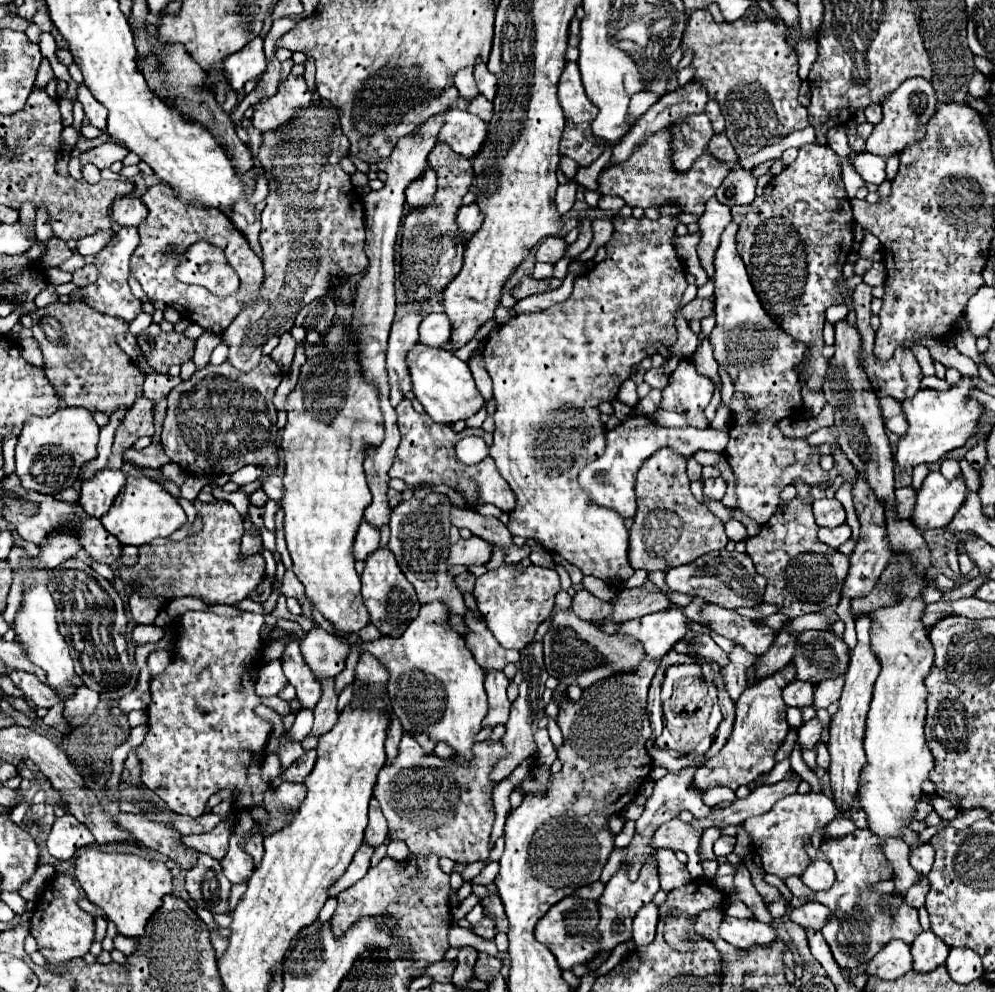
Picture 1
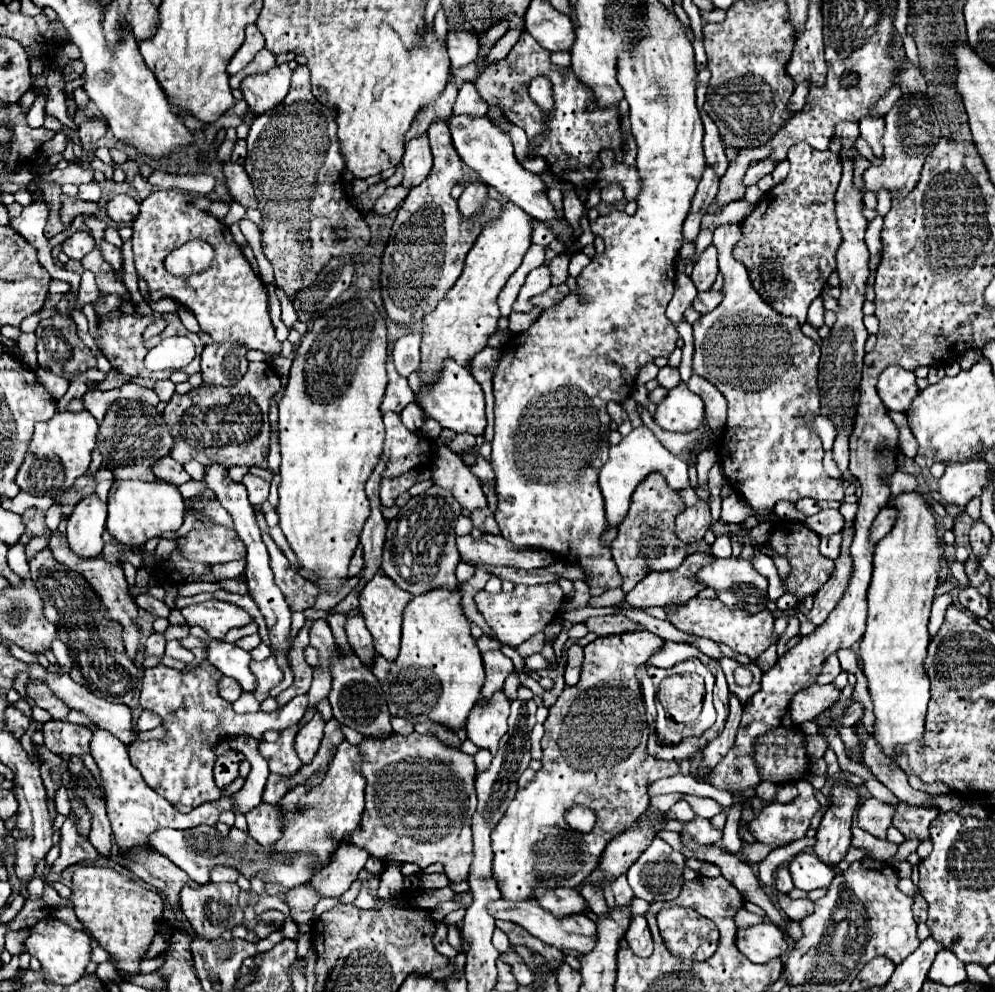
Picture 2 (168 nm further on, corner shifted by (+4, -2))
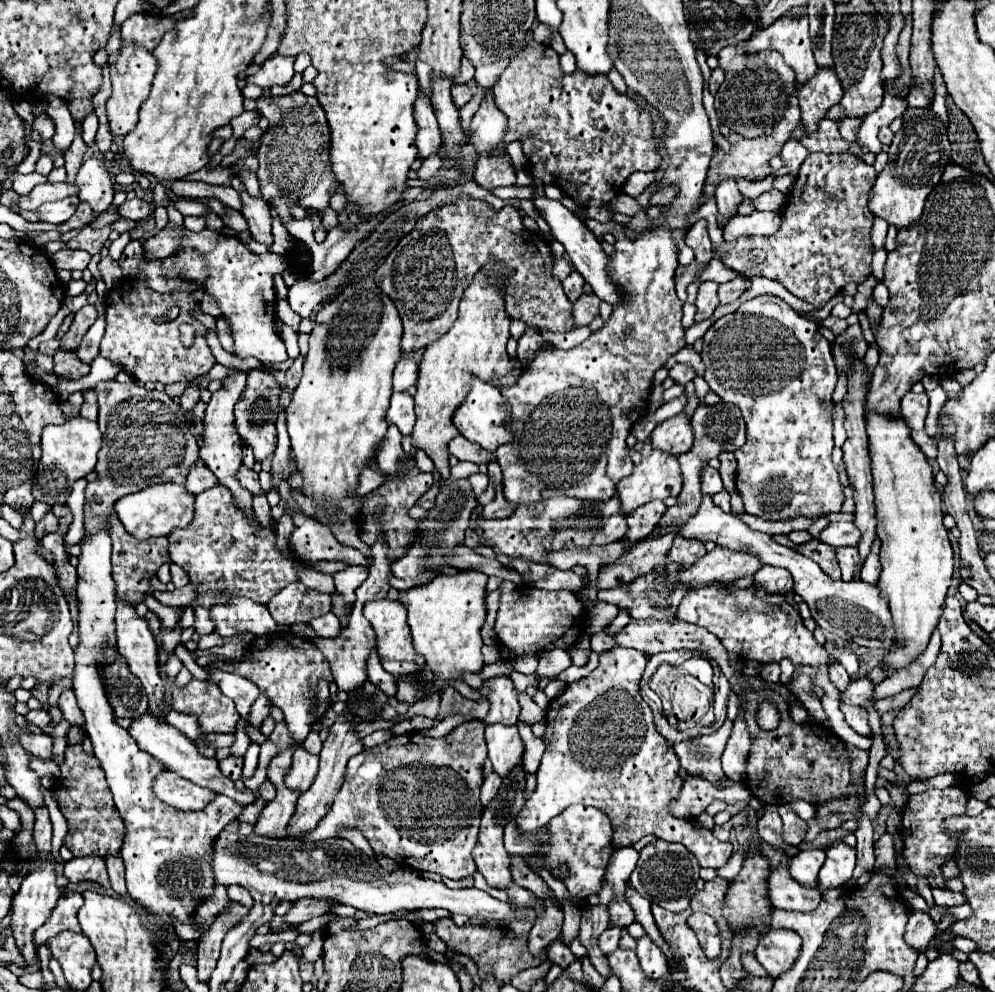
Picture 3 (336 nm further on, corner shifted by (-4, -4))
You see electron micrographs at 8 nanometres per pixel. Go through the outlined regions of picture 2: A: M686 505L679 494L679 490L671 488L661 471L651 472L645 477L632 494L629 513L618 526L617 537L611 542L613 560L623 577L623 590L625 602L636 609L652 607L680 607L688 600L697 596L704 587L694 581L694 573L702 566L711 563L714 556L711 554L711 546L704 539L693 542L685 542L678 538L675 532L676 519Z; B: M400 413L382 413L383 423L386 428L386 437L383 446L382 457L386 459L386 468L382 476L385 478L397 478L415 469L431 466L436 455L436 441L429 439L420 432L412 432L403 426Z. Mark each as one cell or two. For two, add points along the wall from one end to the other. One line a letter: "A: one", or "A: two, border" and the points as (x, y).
A: two, border (711, 555), (696, 551), (676, 568), (666, 571), (651, 571), (626, 593)
B: one

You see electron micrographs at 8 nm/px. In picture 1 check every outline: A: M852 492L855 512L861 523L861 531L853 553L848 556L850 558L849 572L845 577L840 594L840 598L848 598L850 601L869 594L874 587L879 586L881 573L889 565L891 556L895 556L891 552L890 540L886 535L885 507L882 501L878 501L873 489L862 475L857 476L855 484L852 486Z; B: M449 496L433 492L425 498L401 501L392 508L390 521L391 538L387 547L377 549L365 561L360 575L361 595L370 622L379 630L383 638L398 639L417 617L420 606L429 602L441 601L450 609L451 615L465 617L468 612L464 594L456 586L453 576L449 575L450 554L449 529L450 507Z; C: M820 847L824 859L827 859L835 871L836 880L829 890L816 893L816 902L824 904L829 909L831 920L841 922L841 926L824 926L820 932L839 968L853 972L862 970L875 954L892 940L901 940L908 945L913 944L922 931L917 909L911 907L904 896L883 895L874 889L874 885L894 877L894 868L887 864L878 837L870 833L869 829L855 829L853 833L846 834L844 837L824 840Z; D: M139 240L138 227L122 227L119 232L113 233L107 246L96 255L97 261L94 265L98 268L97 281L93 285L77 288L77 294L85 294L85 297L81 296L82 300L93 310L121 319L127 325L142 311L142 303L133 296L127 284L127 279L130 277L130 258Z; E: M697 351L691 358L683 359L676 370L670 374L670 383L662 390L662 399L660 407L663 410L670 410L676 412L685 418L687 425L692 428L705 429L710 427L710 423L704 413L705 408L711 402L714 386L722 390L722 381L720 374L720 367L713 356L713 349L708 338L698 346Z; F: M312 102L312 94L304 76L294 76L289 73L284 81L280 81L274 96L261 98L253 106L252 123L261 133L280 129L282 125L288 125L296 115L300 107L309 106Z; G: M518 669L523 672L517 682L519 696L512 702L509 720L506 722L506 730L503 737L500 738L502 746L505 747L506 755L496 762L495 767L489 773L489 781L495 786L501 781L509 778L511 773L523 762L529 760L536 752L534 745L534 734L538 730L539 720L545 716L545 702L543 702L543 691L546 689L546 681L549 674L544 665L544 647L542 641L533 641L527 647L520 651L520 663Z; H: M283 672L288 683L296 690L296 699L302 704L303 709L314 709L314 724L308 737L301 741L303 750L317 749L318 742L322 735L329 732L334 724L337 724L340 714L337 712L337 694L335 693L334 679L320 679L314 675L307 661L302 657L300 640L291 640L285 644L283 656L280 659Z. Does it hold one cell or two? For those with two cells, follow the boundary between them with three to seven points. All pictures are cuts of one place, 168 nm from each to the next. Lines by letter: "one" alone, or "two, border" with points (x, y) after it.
A: one
B: two, border (388, 546), (388, 550), (396, 560), (404, 577), (413, 587), (415, 595), (421, 604)
C: one
D: one
E: two, border (691, 358), (697, 372), (714, 385)
F: one
G: one
H: two, border (319, 678), (317, 681), (320, 685), (321, 694), (314, 708)

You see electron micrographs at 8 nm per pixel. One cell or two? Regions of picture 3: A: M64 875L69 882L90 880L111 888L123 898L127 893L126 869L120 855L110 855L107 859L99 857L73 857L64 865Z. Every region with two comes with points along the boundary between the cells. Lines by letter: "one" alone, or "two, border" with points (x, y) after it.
A: two, border (105, 859), (104, 862), (110, 887)

